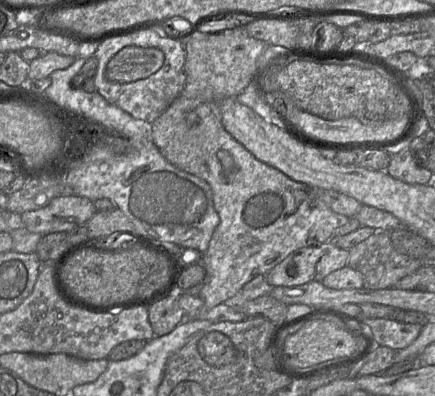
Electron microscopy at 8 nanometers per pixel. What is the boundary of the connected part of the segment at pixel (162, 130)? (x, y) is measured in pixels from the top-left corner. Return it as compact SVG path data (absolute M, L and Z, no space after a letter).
M178 96L152 123L153 141L162 155L177 168L205 180L213 192L214 207L220 223L215 229L207 251L203 254L206 277L200 297L211 309L234 297L243 286L258 275L267 275L294 251L329 242L334 231L344 224L344 216L332 211L314 193L314 186L293 181L281 171L255 158L223 127L218 103L207 103Z

